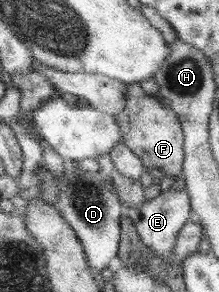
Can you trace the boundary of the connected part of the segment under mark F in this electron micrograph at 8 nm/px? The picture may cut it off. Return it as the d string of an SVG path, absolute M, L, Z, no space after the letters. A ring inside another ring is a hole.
M124 84L124 108L114 116L119 124L120 143L141 158L147 170L160 176L181 176L184 161L184 133L178 115L153 95L146 94L141 84Z

